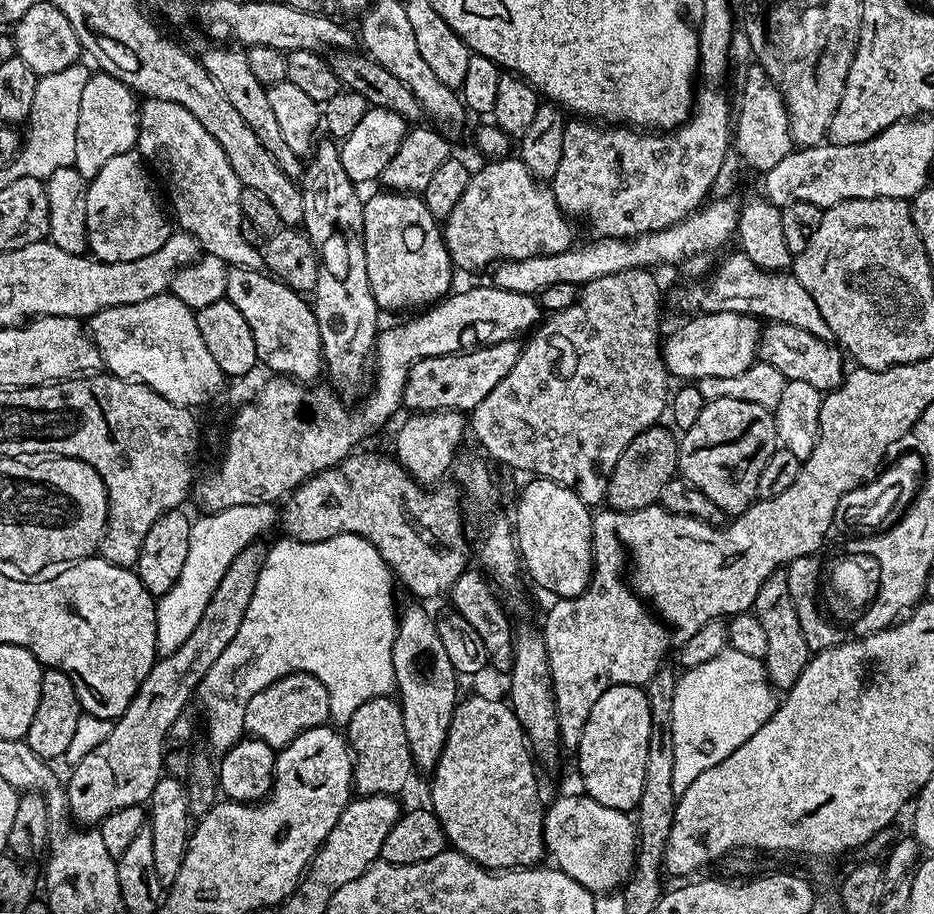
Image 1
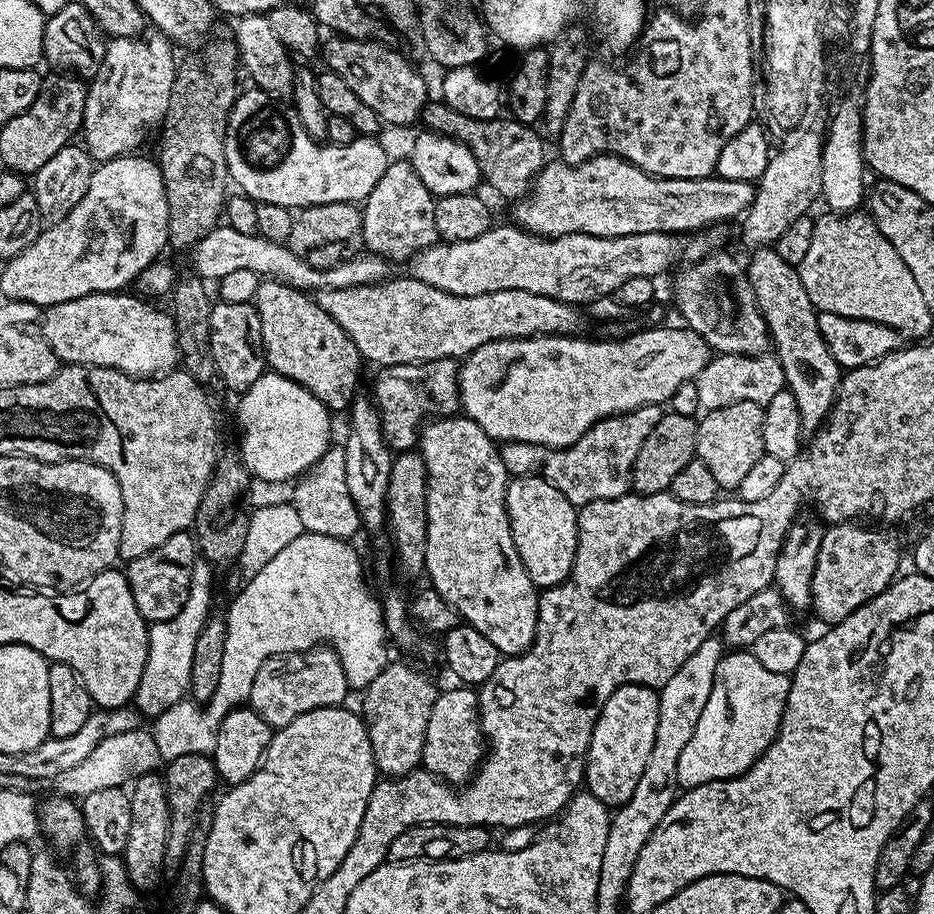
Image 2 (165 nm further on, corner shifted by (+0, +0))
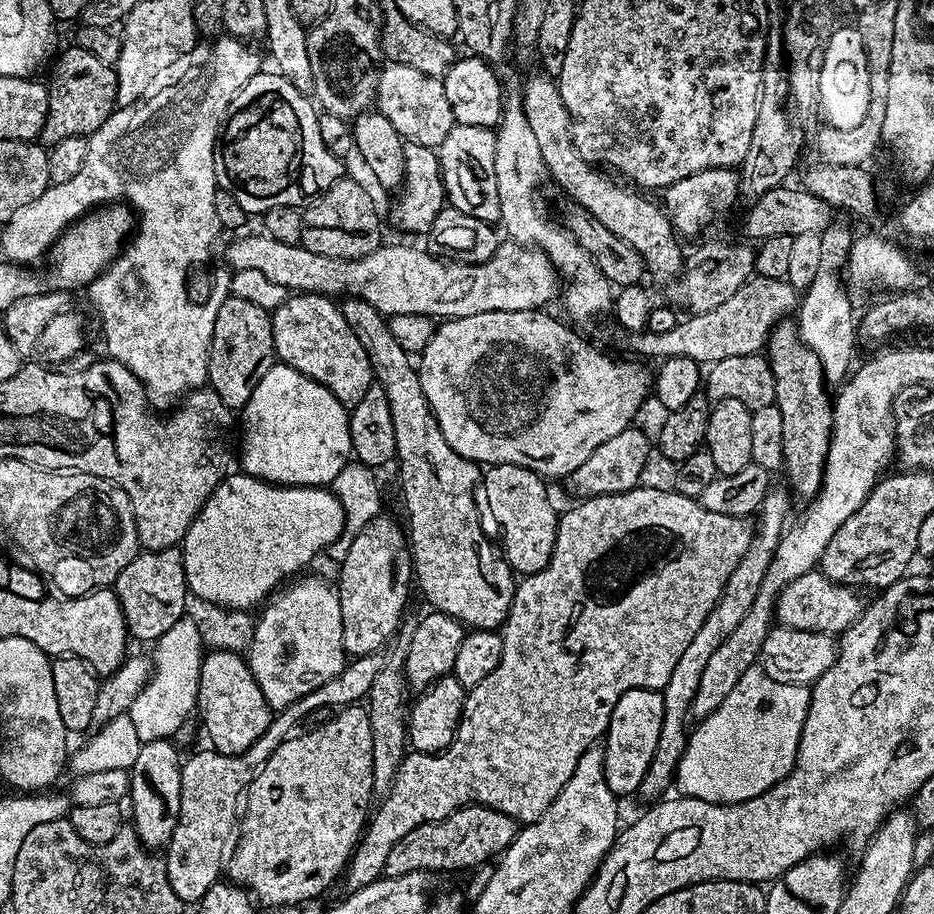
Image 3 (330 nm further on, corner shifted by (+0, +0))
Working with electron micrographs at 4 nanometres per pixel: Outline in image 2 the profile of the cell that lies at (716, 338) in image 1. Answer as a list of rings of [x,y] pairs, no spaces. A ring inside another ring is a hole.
[[[648,326],[645,332],[636,332],[633,336],[624,336],[621,340],[576,340],[575,335],[571,336],[526,336],[518,340],[491,340],[478,350],[474,350],[470,355],[463,357],[458,368],[458,379],[460,381],[460,406],[463,415],[469,420],[478,422],[482,430],[491,440],[512,444],[513,442],[526,442],[527,444],[537,444],[543,448],[569,448],[586,432],[593,428],[600,420],[605,420],[607,416],[619,416],[626,412],[633,412],[635,408],[641,408],[647,404],[667,405],[671,401],[674,390],[682,386],[682,382],[695,380],[697,374],[701,372],[710,359],[710,349],[708,344],[694,330],[686,326],[680,328],[664,328],[665,326]]]

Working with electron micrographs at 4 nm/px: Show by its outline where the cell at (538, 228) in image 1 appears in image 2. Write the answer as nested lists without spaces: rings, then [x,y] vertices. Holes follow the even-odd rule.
[[[601,154],[591,156],[586,162],[581,164],[565,164],[559,158],[549,159],[544,165],[544,169],[536,175],[532,181],[532,187],[511,205],[512,216],[515,227],[522,228],[526,232],[532,232],[535,236],[569,236],[570,234],[586,234],[587,236],[601,236],[602,238],[614,238],[615,236],[625,236],[626,234],[654,234],[655,232],[699,232],[711,229],[711,224],[720,224],[723,220],[732,220],[743,217],[748,209],[752,207],[752,202],[756,198],[756,188],[751,180],[735,180],[734,178],[722,178],[715,174],[706,178],[674,178],[673,176],[653,176],[651,172],[643,172],[638,166],[626,162],[621,156],[610,156]]]

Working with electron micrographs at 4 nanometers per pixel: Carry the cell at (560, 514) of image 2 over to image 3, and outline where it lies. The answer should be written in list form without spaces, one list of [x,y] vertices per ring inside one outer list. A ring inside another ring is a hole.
[[[517,464],[491,465],[482,476],[482,492],[484,488],[488,512],[504,535],[502,555],[508,561],[508,567],[516,574],[537,572],[552,557],[558,512],[552,509],[544,484],[545,481],[536,473]]]

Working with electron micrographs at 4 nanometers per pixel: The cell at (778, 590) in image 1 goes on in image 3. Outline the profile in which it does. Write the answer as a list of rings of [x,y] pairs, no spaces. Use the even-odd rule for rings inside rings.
[[[792,318],[781,320],[768,335],[766,359],[776,383],[774,408],[782,418],[782,468],[788,471],[791,491],[796,491],[803,498],[811,498],[820,491],[824,454],[832,437],[834,400],[824,389],[824,367],[818,354],[800,337],[800,325]]]

